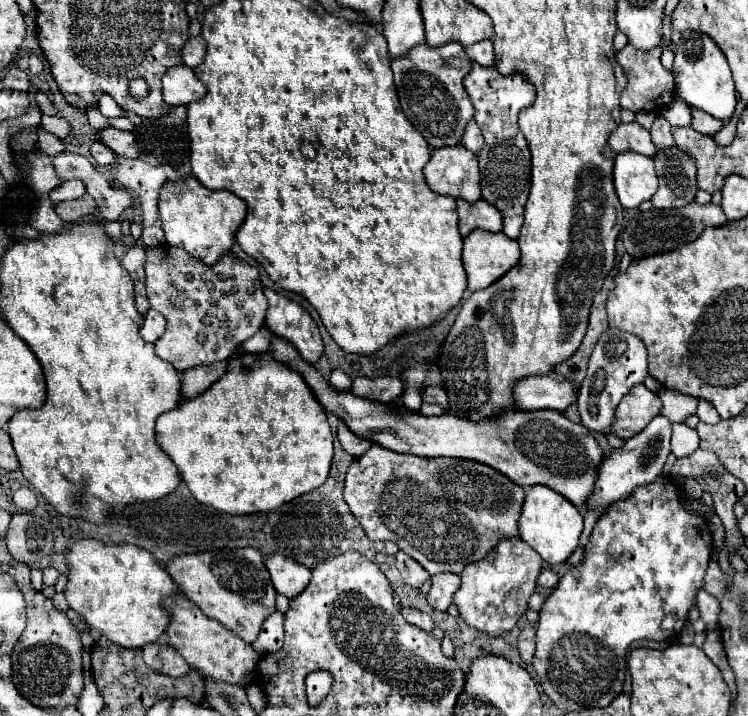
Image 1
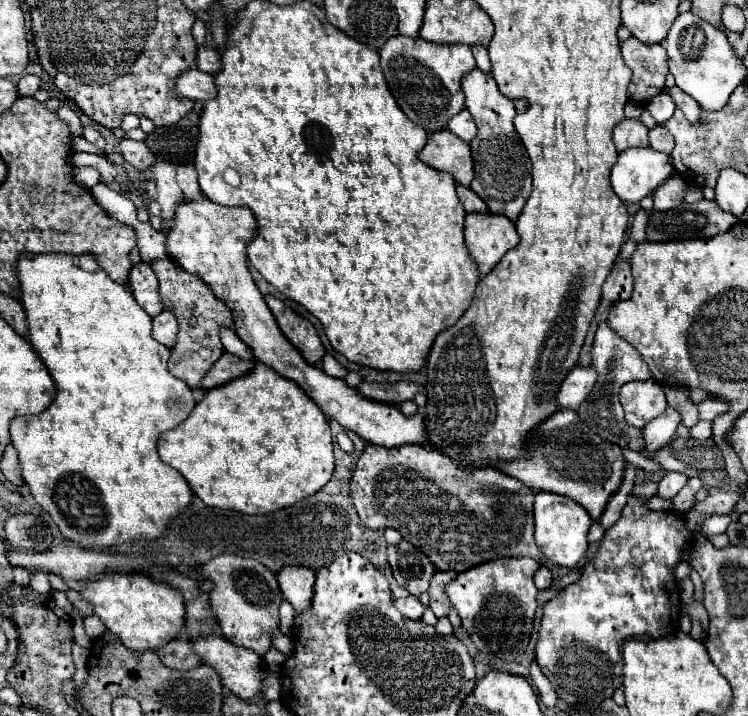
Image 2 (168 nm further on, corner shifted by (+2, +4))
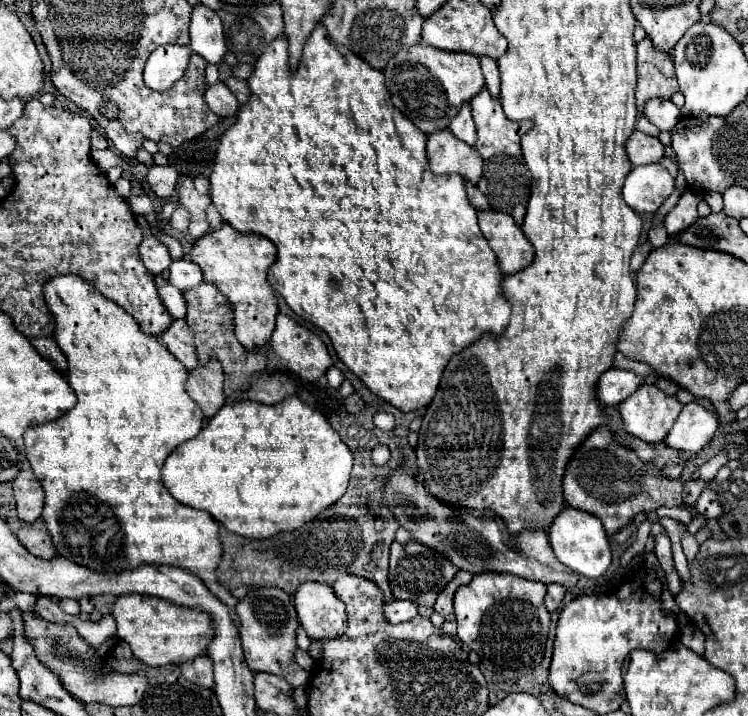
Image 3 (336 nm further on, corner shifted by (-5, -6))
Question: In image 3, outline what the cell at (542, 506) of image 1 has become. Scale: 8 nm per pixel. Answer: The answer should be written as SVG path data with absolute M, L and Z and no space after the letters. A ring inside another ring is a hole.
M570 506L564 508L552 522L552 526L548 530L548 538L550 538L550 546L556 554L556 558L580 576L600 578L612 564L612 550L610 550L606 530L594 514L588 514L588 512L570 508Z

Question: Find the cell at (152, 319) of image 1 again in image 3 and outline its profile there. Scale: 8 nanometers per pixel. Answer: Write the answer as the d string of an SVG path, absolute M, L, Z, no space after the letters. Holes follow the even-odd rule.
M174 320L172 326L160 336L160 342L186 366L186 370L194 370L198 366L194 334L186 320Z

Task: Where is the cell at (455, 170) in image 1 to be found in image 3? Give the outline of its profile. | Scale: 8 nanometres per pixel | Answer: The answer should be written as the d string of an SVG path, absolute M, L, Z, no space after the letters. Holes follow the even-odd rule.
M448 128L428 136L426 152L434 174L460 174L464 180L478 184L484 166L478 150L458 140Z

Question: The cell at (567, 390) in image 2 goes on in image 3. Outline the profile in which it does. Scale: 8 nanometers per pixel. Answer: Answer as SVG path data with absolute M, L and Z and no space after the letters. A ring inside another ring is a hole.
M610 368L602 374L598 382L598 400L606 406L618 406L622 400L626 400L632 392L636 392L638 386L644 384L644 376L634 374L632 370L622 368Z

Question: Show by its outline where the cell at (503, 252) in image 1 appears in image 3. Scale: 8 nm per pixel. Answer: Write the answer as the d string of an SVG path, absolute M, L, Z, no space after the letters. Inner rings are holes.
M482 210L478 212L478 224L484 238L496 252L504 274L520 272L534 260L534 246L512 216L496 210Z

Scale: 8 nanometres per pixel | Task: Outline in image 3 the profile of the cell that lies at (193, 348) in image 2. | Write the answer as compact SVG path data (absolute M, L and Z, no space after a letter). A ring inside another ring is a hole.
M212 360L208 366L198 366L188 374L186 390L190 398L202 408L206 418L212 418L226 404L222 382L224 372L216 360Z

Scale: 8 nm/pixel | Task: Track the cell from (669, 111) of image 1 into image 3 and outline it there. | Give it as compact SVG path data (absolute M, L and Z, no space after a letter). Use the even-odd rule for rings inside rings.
M660 98L648 100L642 114L660 130L672 130L680 120L680 108L674 106L670 100L660 100Z

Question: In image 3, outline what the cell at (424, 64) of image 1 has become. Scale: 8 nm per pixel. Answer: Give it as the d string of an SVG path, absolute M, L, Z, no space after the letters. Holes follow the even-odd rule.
M428 44L402 48L384 68L386 88L394 106L410 118L424 134L448 128L460 106L472 100L484 88L482 68L476 56L464 52L446 52Z

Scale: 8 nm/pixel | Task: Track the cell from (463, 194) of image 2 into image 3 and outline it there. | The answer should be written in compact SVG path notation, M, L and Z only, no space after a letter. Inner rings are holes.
M466 182L466 192L468 192L468 200L472 202L472 206L474 206L476 210L488 210L488 208L490 208L486 196L484 196L474 184L468 184L468 182Z

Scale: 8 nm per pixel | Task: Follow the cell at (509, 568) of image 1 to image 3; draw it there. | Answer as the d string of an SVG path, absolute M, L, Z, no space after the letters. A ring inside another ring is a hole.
M478 574L470 584L460 586L455 592L453 606L458 620L456 636L482 658L486 670L500 674L502 678L520 678L532 672L544 658L550 628L550 614L544 606L544 596L546 584L542 582L532 582L512 574Z

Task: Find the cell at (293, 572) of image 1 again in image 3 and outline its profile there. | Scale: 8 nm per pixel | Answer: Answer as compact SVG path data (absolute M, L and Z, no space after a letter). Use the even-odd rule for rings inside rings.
M304 582L294 594L298 620L314 640L330 640L346 632L346 606L336 600L332 588L320 582Z

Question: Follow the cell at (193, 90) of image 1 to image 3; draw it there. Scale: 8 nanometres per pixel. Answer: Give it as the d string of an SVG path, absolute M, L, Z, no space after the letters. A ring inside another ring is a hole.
M216 82L214 86L208 86L204 100L210 106L210 110L216 112L218 116L234 116L240 108L236 96L230 92L230 88L226 88L224 82Z

